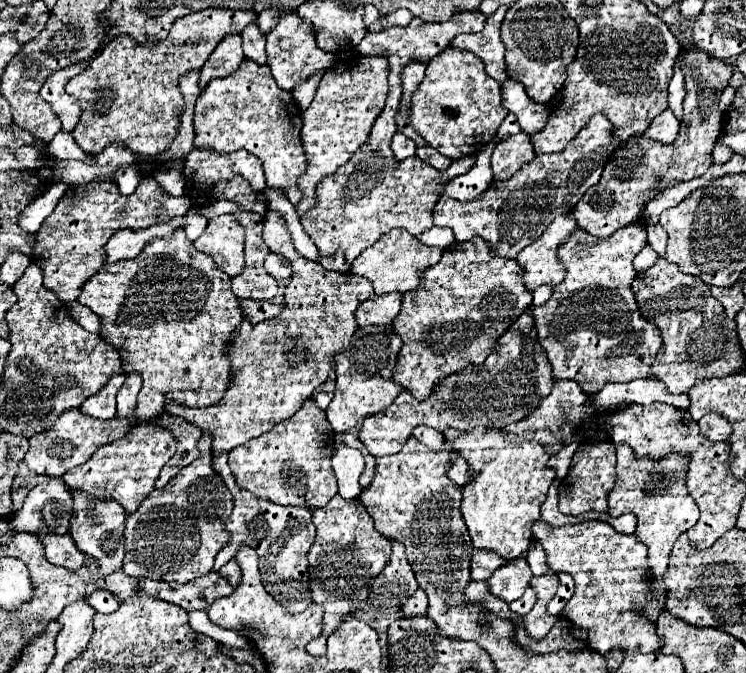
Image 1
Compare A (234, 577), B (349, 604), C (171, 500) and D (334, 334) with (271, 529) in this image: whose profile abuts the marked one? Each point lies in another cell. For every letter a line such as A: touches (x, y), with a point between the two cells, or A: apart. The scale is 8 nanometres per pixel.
A: touches (225, 564)
B: touches (306, 555)
C: touches (230, 513)
D: touches (220, 455)

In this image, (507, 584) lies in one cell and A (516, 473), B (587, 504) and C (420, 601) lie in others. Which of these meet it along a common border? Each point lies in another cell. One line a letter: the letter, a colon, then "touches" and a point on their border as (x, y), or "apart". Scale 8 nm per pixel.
A: touches (516, 558)
B: apart
C: apart

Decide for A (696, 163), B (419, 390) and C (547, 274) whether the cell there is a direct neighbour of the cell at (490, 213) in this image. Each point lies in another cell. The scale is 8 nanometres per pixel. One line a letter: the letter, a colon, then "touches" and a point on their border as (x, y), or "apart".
A: touches (598, 179)
B: touches (486, 242)
C: touches (542, 233)

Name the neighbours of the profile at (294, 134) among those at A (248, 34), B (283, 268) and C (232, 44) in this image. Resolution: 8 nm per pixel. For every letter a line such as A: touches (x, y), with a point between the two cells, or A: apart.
A: touches (256, 62)
B: apart
C: touches (224, 75)

